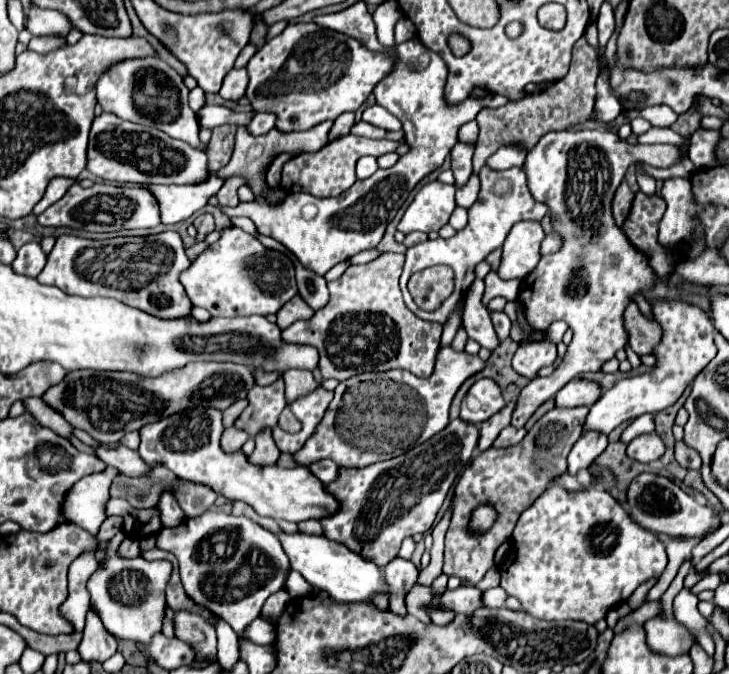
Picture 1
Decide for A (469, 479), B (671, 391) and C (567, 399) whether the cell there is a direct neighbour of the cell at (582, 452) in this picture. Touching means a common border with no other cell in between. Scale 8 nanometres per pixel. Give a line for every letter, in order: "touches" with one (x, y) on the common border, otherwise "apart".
A: touches (570, 450)
B: touches (596, 430)
C: apart

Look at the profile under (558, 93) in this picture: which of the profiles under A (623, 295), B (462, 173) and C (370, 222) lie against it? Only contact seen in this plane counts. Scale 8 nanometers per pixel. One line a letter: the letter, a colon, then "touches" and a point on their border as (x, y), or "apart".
A: touches (545, 133)
B: touches (472, 158)
C: touches (489, 108)

